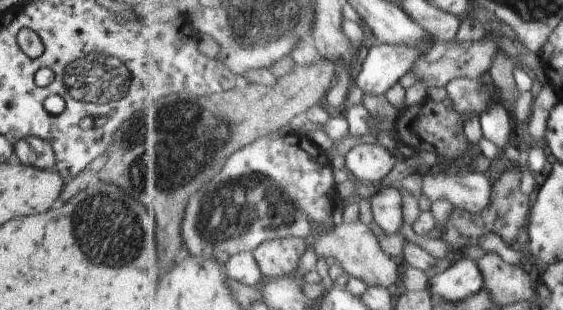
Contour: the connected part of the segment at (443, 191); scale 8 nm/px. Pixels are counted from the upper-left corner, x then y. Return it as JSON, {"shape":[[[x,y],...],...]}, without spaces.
{"shape":[[[459,172],[459,174],[424,174],[422,194],[432,203],[449,200],[456,209],[479,214],[489,208],[493,188],[487,173]]]}

